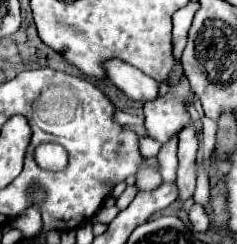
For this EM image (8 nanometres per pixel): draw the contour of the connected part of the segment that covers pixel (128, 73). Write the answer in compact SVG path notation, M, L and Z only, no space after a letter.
M110 59L104 65L106 65L106 75L108 75L110 83L116 85L130 99L134 99L138 103L158 99L158 85L160 83L150 79L148 75L142 75L142 71L138 71L136 67L120 63L118 59Z

